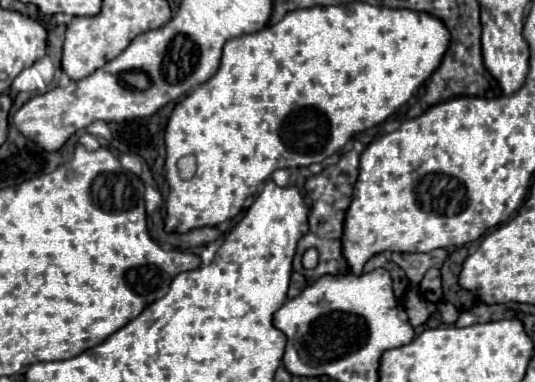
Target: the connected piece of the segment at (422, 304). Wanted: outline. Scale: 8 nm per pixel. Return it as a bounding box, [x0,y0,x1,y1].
[405,289,435,327]

